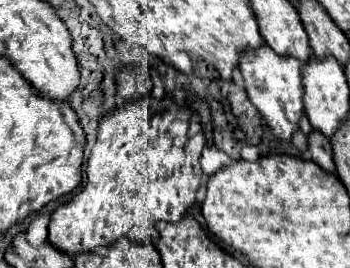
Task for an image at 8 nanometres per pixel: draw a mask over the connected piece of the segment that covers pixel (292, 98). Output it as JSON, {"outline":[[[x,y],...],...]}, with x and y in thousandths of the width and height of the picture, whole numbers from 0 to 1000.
{"outline":[[[769,168],[734,183],[700,183],[683,213],[683,265],[711,347],[711,377],[746,414],[769,474],[797,519],[831,519],[837,489],[854,474],[866,407],[866,317],[860,317],[860,228],[820,205],[791,205]]]}

